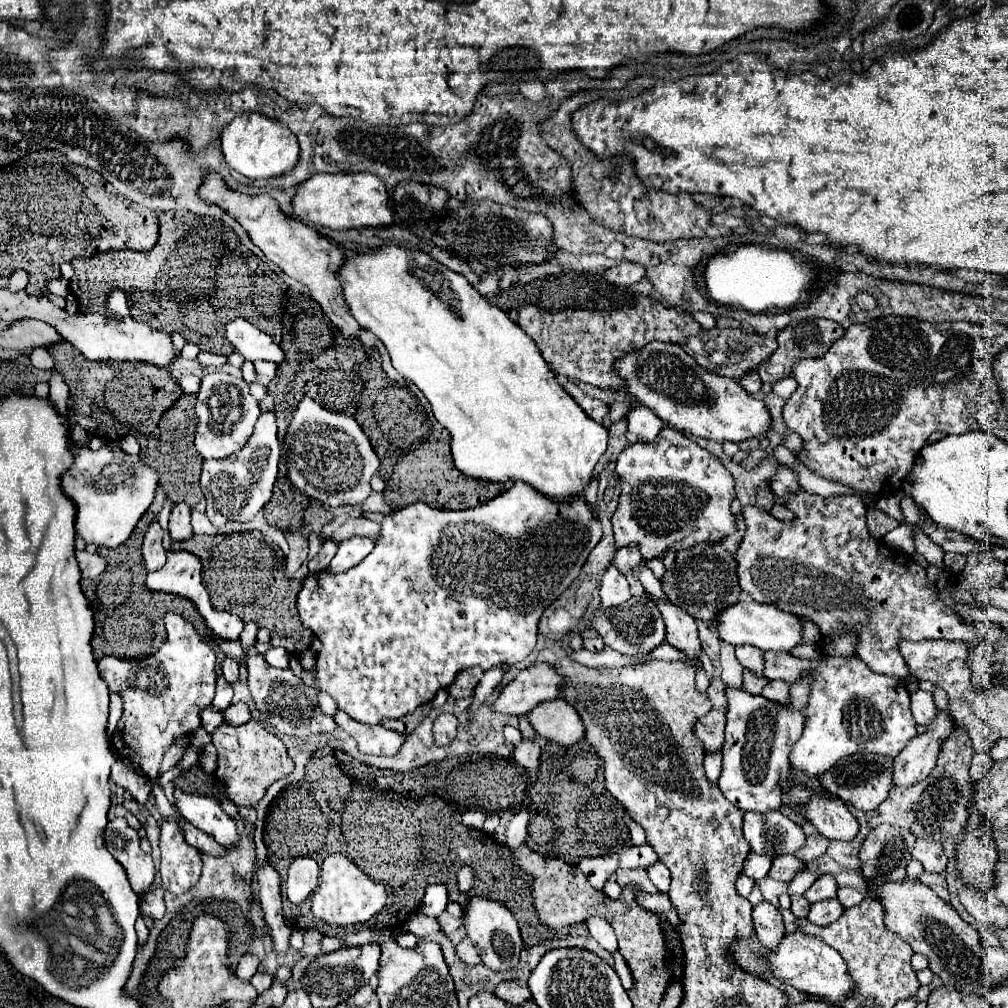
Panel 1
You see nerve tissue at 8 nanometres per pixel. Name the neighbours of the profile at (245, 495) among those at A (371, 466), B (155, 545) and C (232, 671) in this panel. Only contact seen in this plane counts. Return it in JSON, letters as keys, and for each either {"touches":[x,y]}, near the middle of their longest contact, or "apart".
{"A":{"touches":[281,451]},"B":"apart","C":"apart"}

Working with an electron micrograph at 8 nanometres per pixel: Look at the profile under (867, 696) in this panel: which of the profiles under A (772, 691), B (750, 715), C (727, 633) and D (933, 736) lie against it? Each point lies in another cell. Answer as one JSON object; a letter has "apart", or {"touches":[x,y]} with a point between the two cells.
{"A":{"touches":[782,680]},"B":{"touches":[803,715]},"C":{"touches":[777,651]},"D":{"touches":[906,745]}}

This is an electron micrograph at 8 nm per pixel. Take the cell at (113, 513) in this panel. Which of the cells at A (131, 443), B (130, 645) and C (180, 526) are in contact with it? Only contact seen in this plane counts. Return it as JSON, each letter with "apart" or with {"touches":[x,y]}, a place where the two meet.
{"A":{"touches":[128,453]},"B":{"touches":[123,542]},"C":"apart"}

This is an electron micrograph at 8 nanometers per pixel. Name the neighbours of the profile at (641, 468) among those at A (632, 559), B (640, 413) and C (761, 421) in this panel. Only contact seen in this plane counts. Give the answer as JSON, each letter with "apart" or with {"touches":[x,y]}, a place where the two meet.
{"A":{"touches":[634,545]},"B":{"touches":[649,442]},"C":{"touches":[674,428]}}

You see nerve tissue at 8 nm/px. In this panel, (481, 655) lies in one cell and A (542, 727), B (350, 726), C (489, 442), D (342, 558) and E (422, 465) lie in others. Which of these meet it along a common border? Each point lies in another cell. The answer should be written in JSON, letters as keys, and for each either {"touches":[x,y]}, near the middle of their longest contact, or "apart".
{"A":"apart","B":{"touches":[357,720]},"C":{"touches":[546,495]},"D":{"touches":[355,566]},"E":{"touches":[448,509]}}

